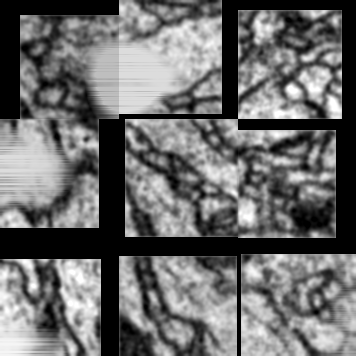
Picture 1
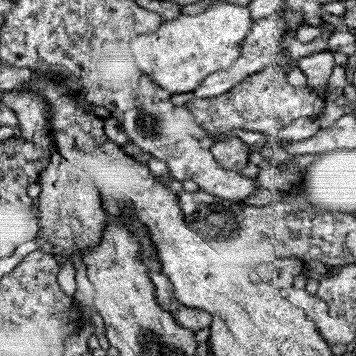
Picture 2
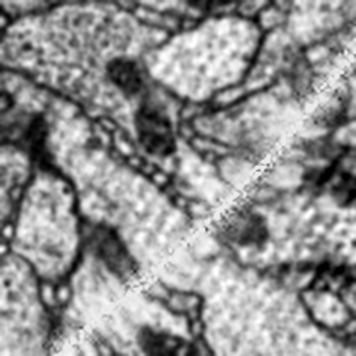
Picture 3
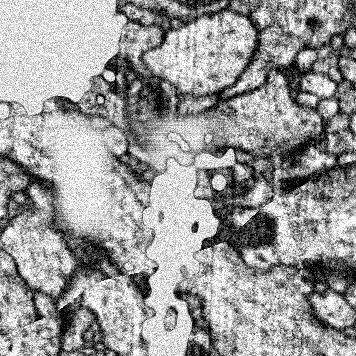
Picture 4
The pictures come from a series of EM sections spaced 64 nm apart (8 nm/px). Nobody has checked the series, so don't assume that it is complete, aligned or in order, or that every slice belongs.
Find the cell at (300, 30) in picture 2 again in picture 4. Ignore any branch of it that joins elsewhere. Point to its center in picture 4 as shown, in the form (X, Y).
(306, 59)

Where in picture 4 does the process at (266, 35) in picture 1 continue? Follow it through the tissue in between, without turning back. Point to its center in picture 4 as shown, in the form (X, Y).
(261, 18)

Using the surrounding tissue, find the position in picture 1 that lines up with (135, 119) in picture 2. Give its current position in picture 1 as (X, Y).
(155, 126)

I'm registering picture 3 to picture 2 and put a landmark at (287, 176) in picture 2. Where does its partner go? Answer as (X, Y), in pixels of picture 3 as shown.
(307, 176)

